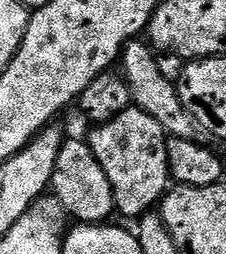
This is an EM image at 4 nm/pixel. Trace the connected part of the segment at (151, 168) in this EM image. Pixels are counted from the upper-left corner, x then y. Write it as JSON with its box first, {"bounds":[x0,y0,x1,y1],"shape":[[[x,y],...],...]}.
{"bounds":[86,108,170,219],"shape":[[[130,108],[122,115],[114,115],[106,123],[95,126],[93,133],[86,137],[88,146],[94,151],[94,159],[102,163],[106,179],[114,191],[115,212],[124,217],[139,219],[145,213],[155,210],[170,188],[168,176],[168,146],[164,128],[146,111]]]}

